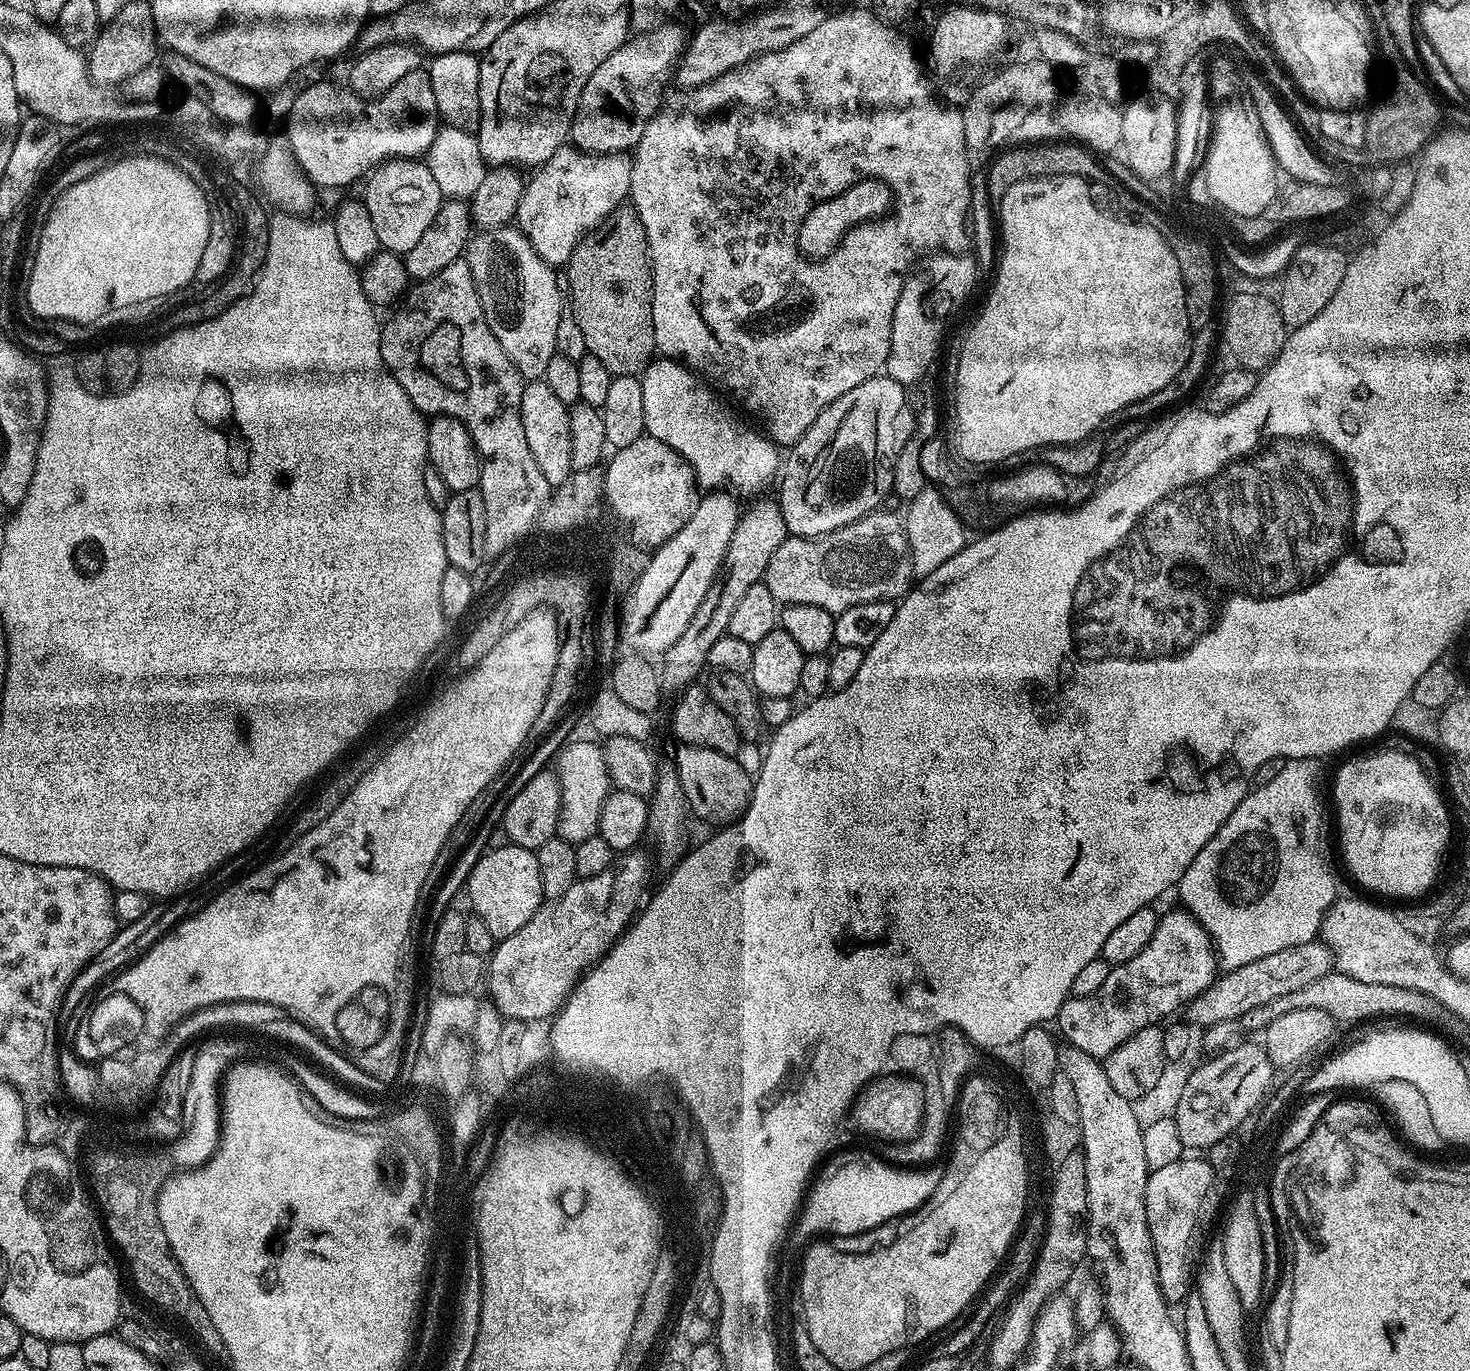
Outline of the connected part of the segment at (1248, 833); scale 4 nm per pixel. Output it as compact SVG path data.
M1310 756L1297 760L1288 759L1286 766L1269 783L1249 790L1242 798L1242 802L1238 802L1234 814L1230 814L1230 818L1226 818L1218 834L1214 834L1214 838L1210 838L1210 842L1206 842L1206 846L1198 850L1198 858L1194 858L1194 862L1186 866L1186 874L1182 874L1178 885L1180 900L1184 903L1181 905L1208 931L1208 937L1212 939L1221 969L1231 970L1238 966L1246 966L1246 962L1266 958L1266 954L1278 954L1278 950L1286 950L1290 946L1302 946L1306 942L1317 939L1320 936L1320 925L1324 923L1324 916L1338 899L1336 872L1332 869L1332 860L1328 857L1328 844L1324 841L1324 808L1320 805L1320 764L1319 759Z

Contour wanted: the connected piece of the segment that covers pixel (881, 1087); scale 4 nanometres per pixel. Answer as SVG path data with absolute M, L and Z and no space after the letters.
M913 1075L880 1076L857 1093L850 1109L850 1120L862 1132L900 1143L914 1137L922 1123L925 1106L925 1083Z

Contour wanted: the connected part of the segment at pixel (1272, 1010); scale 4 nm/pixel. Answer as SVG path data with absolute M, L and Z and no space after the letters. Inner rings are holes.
M1333 970L1322 974L1322 978L1301 986L1299 990L1292 991L1291 994L1282 994L1271 1002L1266 1002L1266 1006L1254 1006L1254 1010L1246 1010L1246 1014L1238 1017L1234 1024L1233 1021L1226 1020L1203 1029L1204 1044L1208 1048L1216 1048L1212 1050L1223 1050L1233 1043L1232 1028L1237 1028L1240 1032L1260 1034L1266 1026L1270 1026L1270 1022L1274 1022L1274 1018L1282 1018L1282 1014L1290 1014L1290 1010L1306 1008L1326 1010L1333 1020L1341 1025L1372 1020L1375 1016L1409 1016L1412 1020L1432 1020L1436 1012L1438 1013L1436 1001L1426 994L1400 986L1378 986L1374 982L1358 982L1358 978L1350 978L1345 972Z

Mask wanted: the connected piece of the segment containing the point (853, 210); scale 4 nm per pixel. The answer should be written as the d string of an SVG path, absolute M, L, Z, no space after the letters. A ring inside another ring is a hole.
M863 177L848 186L846 191L820 201L807 212L799 226L797 244L807 259L824 259L831 254L851 229L886 216L892 208L892 190L879 177Z

